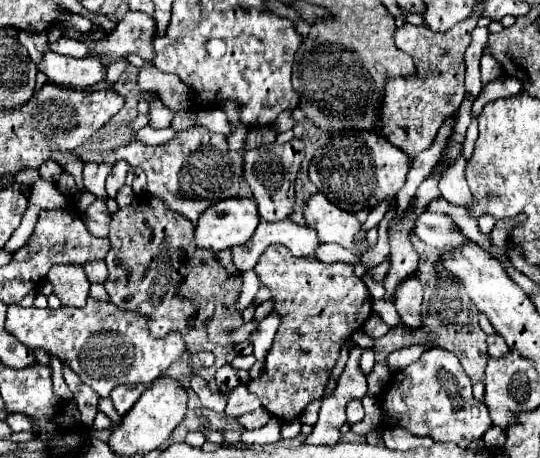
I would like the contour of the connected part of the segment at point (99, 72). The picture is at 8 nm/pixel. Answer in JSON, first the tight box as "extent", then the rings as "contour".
{"extent":[38,52,106,90],"contour":[[[46,52],[42,62],[38,64],[38,70],[44,72],[50,82],[54,82],[58,86],[76,88],[76,90],[92,88],[94,84],[98,84],[106,78],[106,66],[94,56],[76,60],[70,56]]]}

